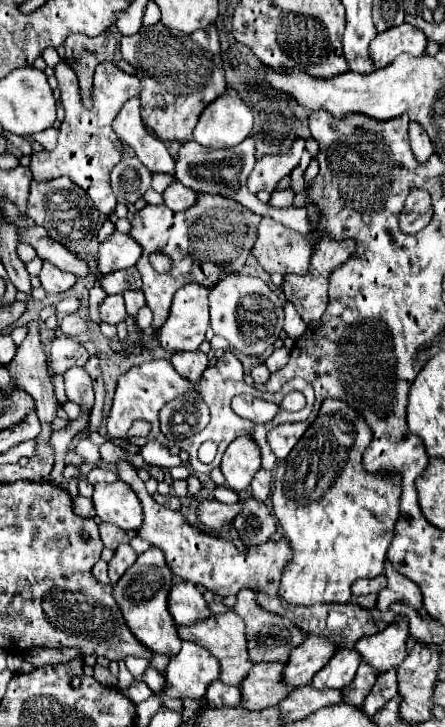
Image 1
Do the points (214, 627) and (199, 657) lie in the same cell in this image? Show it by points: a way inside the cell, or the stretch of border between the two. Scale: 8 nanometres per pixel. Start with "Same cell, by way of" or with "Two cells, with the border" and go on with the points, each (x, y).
Two cells, with the border (183, 641), (193, 641), (199, 646), (208, 648), (208, 651), (220, 662), (219, 680)

